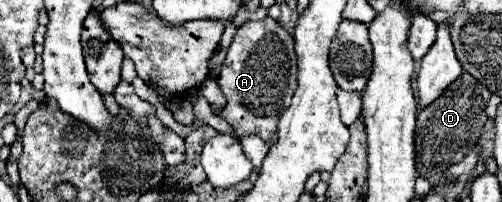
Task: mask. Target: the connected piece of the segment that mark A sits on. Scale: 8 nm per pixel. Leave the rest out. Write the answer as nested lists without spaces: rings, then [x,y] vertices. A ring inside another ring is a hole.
[[[270,16],[258,22],[242,24],[234,34],[216,82],[228,98],[228,106],[220,116],[236,130],[238,136],[258,134],[272,146],[278,140],[278,118],[286,106],[290,106],[290,98],[296,90],[294,38]]]

